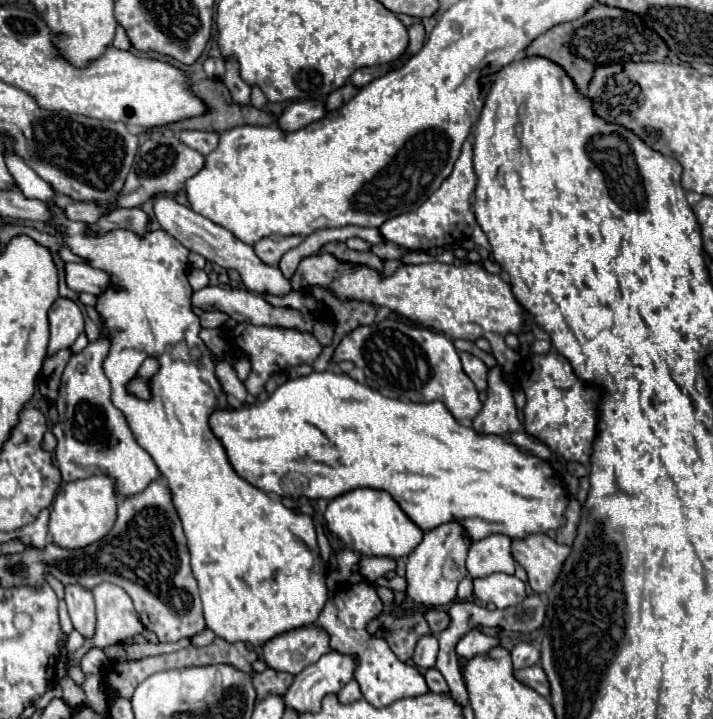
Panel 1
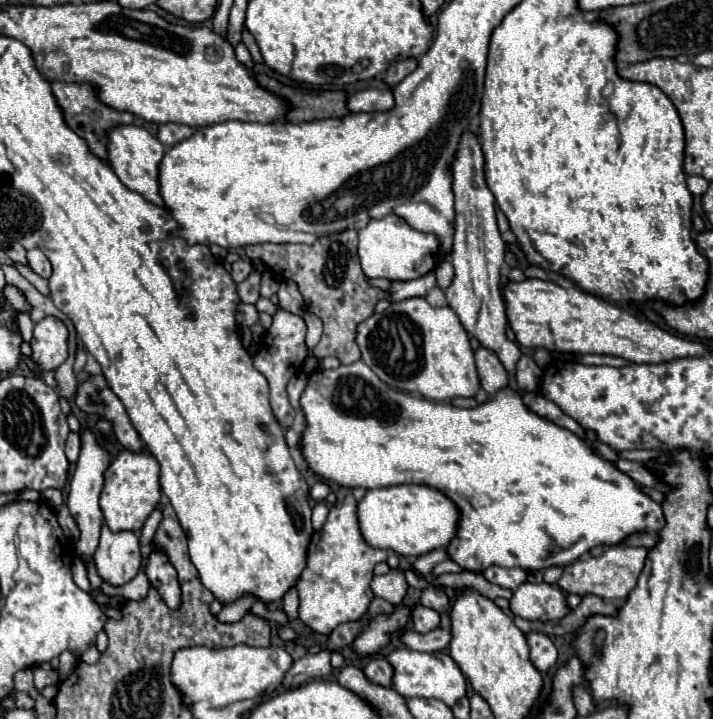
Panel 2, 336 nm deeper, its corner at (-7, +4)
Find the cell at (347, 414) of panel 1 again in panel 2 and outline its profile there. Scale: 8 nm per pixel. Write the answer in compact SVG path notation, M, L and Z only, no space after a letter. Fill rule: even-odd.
M359 360L335 370L313 372L301 396L301 408L307 418L301 454L309 468L325 480L347 488L427 484L447 494L461 510L459 530L447 552L463 570L483 572L493 564L503 568L517 566L527 572L567 566L597 544L617 546L635 532L659 532L663 526L661 506L641 492L641 486L633 478L613 462L603 460L587 440L537 416L523 404L521 394L509 386L499 390L495 400L487 400L475 408L455 408L391 390ZM583 538L587 540L585 550L571 550Z

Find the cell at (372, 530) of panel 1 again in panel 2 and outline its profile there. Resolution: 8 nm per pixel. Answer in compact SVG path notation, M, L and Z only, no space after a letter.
M389 486L369 490L359 502L359 524L371 546L391 548L401 556L419 556L435 548L447 548L459 526L459 508L449 496L431 486Z

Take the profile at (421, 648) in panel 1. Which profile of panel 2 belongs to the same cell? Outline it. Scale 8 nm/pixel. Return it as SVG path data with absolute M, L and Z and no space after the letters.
M417 604L411 612L411 620L413 620L413 628L421 634L427 634L431 630L435 630L439 626L439 614L431 608L425 608L421 604Z

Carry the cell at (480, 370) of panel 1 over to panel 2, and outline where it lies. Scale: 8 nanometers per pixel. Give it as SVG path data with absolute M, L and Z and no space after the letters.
M479 348L475 352L475 360L477 360L477 372L479 372L479 380L481 380L481 388L489 394L495 394L497 390L507 386L509 374L503 368L501 360L497 358L497 354L489 348Z

